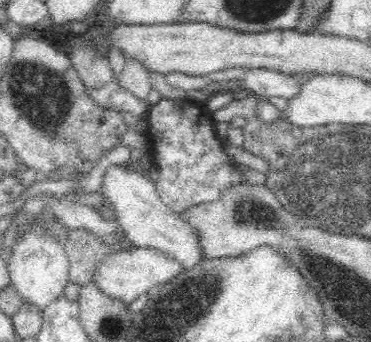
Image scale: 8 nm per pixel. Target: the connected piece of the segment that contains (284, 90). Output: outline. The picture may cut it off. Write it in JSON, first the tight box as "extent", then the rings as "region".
{"extent":[241,68,303,101],"region":[[[253,68],[241,81],[241,87],[257,98],[279,97],[288,101],[297,98],[303,86],[297,78],[267,69]]]}

